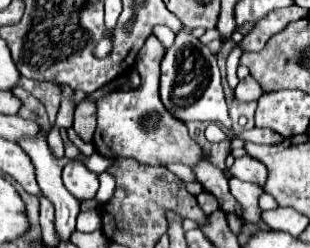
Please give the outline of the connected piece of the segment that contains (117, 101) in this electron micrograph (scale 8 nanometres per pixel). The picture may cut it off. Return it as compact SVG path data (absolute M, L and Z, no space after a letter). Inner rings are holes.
M151 35L137 57L137 71L141 75L141 85L127 93L111 93L97 101L97 129L93 135L95 151L103 157L135 157L145 165L167 165L183 163L195 165L203 159L201 147L189 137L187 127L171 117L159 99L159 61L163 59L163 45L155 35Z

